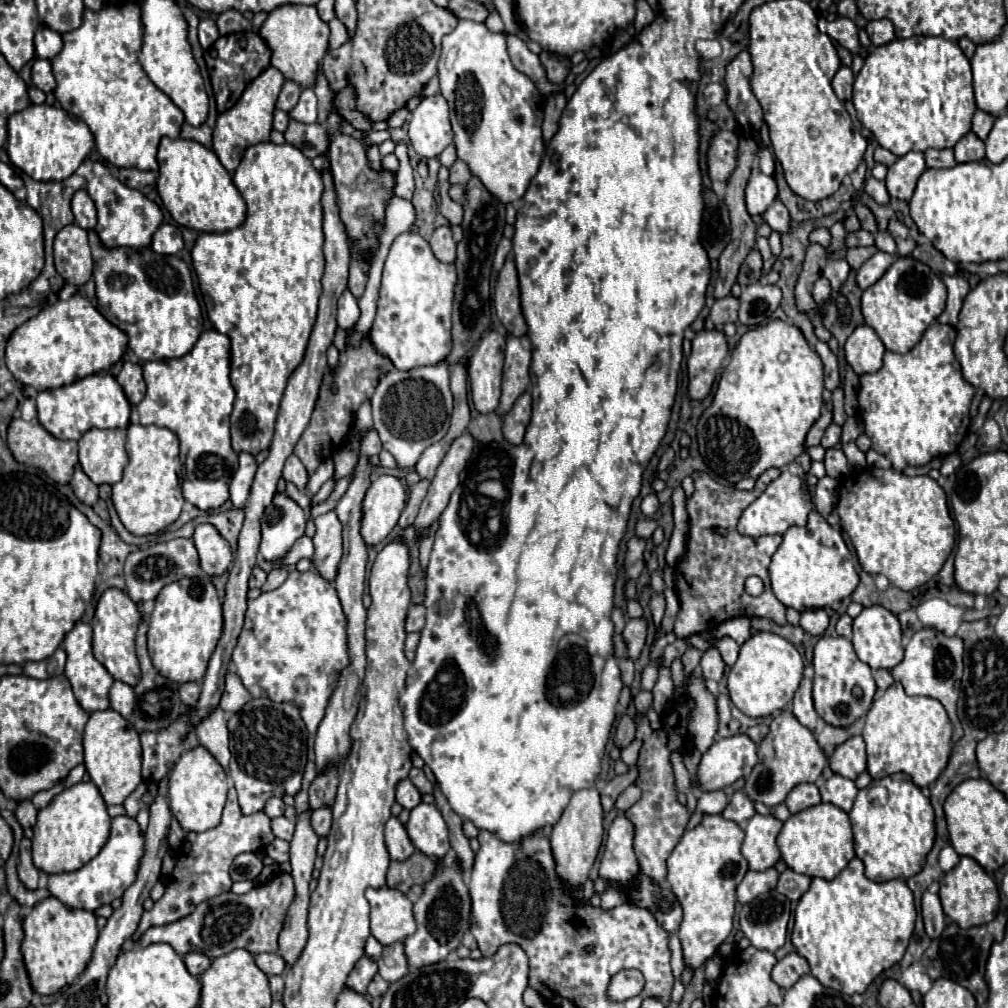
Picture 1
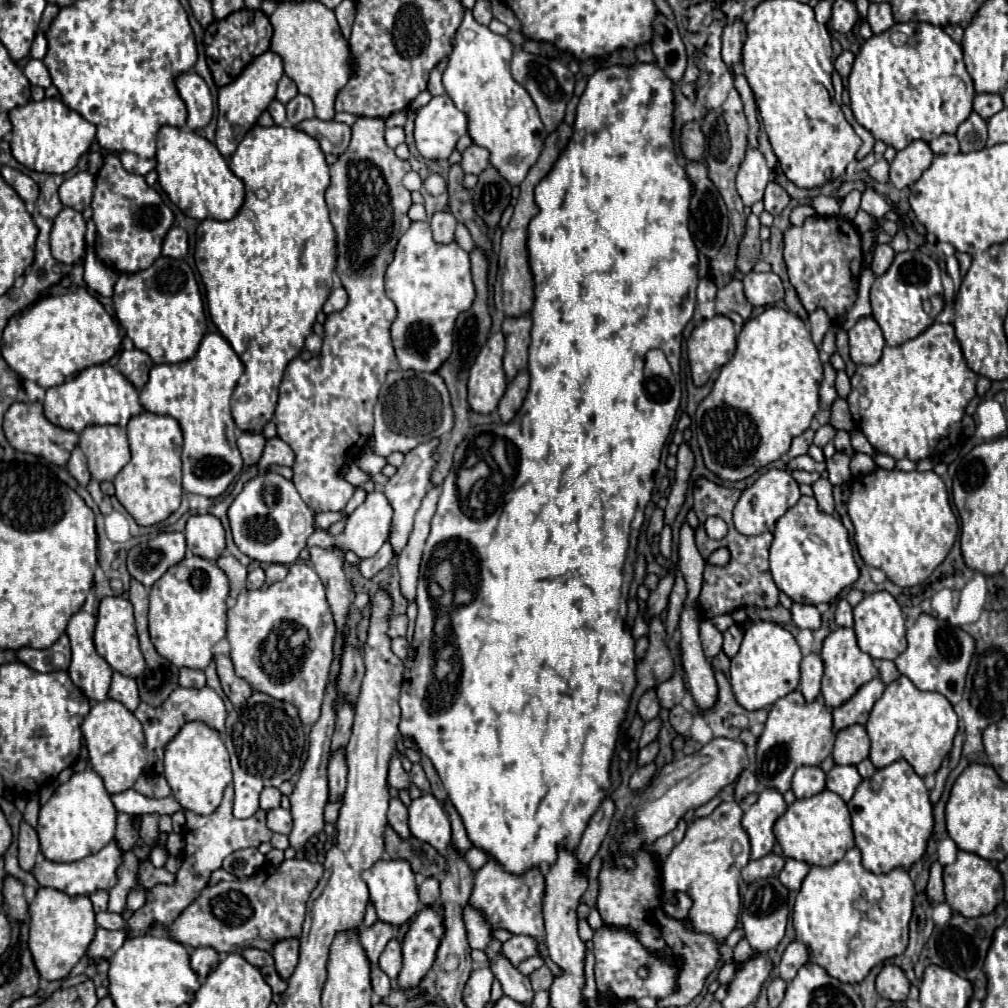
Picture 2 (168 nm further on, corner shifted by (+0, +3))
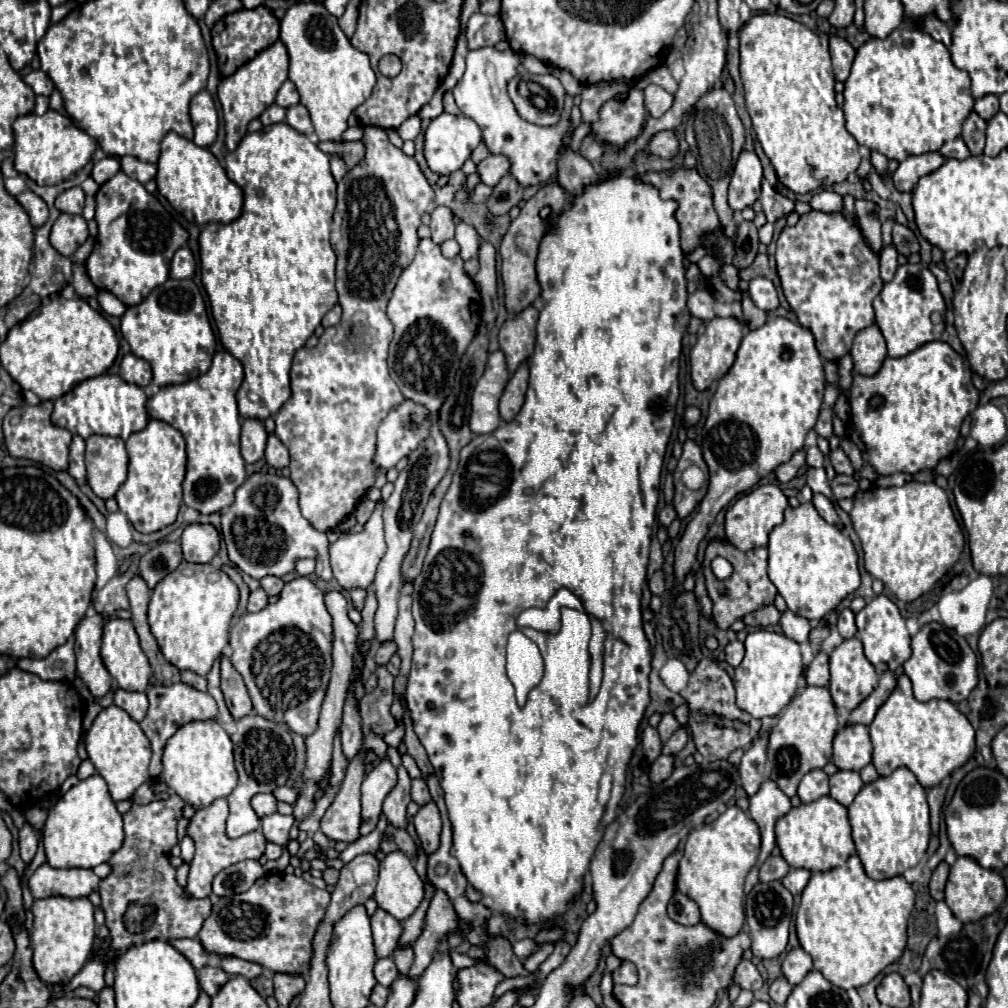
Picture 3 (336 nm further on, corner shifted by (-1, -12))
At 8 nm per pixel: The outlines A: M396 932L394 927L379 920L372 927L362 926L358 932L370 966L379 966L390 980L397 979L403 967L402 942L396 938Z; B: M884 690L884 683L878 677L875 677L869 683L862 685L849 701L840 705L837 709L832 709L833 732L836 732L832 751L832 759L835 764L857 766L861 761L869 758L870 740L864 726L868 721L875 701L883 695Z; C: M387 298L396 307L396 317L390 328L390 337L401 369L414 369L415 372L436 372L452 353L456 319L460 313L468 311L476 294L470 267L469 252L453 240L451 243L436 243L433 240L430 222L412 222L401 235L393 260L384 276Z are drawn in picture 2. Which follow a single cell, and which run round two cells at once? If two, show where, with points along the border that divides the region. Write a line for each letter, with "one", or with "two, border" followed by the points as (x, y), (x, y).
A: two, border (395, 938), (393, 937), (384, 946), (378, 957), (378, 965)
B: two, border (863, 726), (860, 723), (855, 723), (836, 732)
C: one

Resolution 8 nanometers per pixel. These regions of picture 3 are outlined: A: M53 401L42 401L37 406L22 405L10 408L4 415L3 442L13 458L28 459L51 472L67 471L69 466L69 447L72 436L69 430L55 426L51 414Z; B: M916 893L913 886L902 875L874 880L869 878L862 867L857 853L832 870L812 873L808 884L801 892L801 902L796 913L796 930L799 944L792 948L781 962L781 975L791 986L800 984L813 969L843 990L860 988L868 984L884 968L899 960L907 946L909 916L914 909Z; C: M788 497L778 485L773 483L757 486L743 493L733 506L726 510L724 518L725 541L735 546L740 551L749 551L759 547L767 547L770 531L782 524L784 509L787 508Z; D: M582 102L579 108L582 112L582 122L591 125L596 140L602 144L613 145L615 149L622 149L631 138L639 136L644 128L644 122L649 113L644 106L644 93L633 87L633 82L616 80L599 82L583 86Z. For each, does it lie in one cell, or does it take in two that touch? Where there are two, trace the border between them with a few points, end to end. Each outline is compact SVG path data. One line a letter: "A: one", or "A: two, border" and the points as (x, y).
A: one
B: two, border (798, 945), (811, 958), (813, 968)
C: one
D: two, border (632, 87), (611, 97), (598, 110), (598, 117), (590, 124)

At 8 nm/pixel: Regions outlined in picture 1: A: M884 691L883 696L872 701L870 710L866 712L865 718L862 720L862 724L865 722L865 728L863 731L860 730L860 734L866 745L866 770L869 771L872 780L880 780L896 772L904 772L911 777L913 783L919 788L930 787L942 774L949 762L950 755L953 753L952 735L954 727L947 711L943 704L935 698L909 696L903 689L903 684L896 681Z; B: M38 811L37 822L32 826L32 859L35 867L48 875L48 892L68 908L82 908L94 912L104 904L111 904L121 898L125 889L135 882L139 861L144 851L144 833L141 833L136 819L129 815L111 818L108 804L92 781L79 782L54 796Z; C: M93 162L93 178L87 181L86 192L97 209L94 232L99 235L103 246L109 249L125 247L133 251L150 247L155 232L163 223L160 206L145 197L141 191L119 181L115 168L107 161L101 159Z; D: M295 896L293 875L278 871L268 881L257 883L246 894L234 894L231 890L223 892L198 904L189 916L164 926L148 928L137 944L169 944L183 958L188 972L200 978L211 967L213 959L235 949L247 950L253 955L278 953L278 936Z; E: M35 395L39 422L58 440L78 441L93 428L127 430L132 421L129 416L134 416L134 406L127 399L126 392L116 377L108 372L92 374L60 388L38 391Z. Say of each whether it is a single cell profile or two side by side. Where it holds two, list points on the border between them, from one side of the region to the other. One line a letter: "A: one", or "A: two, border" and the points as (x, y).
A: one
B: two, border (112, 818), (108, 837), (100, 850), (92, 858), (72, 871), (62, 871), (48, 875)
C: one
D: two, border (181, 956), (189, 951), (202, 951), (211, 960)
E: one

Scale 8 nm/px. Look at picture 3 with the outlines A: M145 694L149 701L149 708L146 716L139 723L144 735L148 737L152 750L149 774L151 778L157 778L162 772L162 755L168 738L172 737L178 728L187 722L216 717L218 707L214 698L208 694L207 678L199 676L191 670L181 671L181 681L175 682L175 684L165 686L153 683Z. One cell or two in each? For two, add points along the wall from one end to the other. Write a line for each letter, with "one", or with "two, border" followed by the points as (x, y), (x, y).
A: two, border (180, 681), (184, 681), (201, 691), (206, 691)

